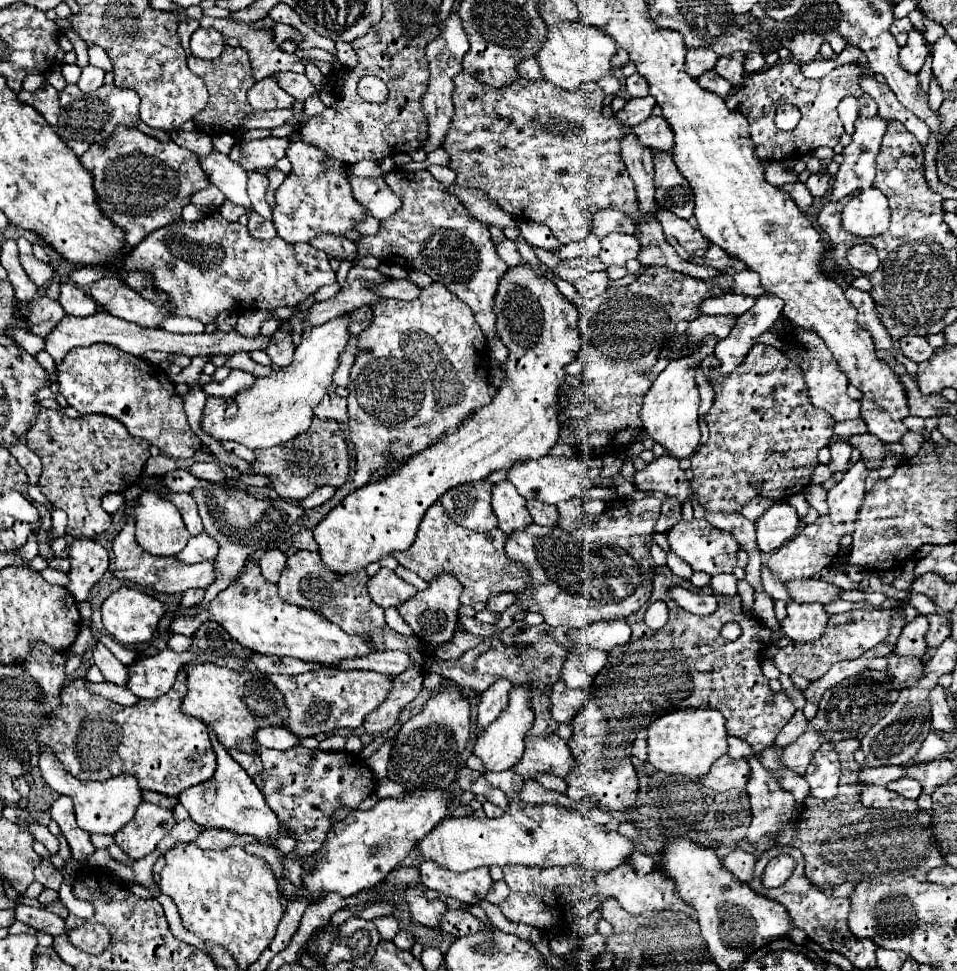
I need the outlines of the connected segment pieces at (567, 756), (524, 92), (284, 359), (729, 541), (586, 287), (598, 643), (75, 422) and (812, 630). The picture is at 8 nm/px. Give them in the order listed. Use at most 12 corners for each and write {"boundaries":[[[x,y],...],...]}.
{"boundaries":[[[529,735],[511,769],[527,781],[539,773],[565,779],[577,761],[559,735]],[[465,71],[443,149],[561,245],[641,223],[605,93]],[[275,331],[265,351],[275,367],[291,365],[291,333]],[[705,519],[667,531],[693,571],[733,573],[737,539]],[[607,271],[591,273],[573,285],[593,299],[609,287]],[[623,619],[599,621],[581,629],[583,643],[611,651],[629,643]],[[39,409],[25,435],[67,535],[111,525],[149,441],[101,413]],[[793,601],[781,629],[793,643],[823,635],[823,605]]]}

